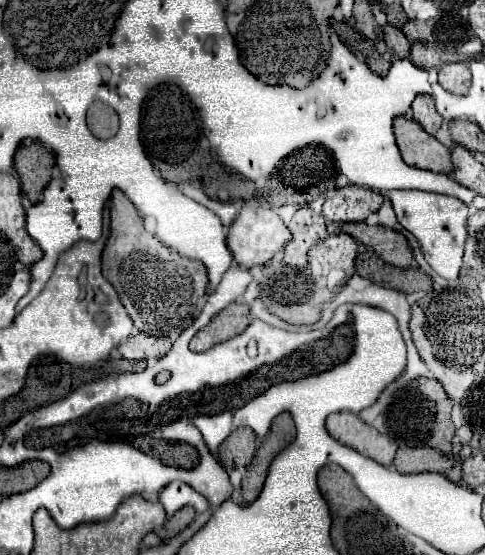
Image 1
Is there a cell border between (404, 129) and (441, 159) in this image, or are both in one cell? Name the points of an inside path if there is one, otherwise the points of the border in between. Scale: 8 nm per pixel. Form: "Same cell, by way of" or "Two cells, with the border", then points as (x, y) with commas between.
Same cell, by way of (421, 145)

